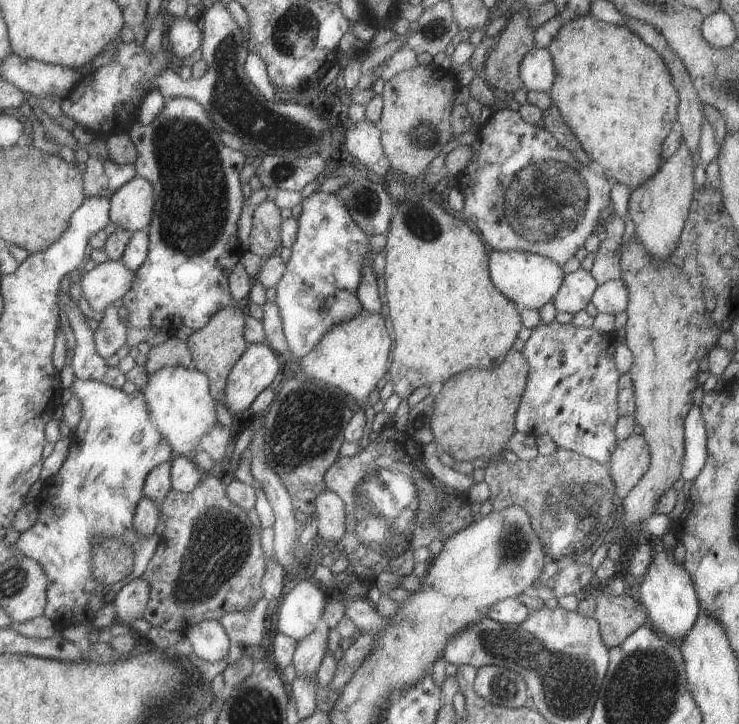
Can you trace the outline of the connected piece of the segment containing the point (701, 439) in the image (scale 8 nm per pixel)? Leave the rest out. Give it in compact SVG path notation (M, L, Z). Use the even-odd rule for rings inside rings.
M694 406L685 419L685 454L681 478L693 482L703 470L708 457L707 429L700 408Z

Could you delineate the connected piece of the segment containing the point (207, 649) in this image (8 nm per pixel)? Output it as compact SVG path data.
M206 620L191 627L184 635L191 639L195 653L204 661L220 662L232 653L230 634L218 620Z

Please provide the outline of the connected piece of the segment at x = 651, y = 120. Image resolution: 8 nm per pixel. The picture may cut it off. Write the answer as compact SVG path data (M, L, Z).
M589 13L587 16L564 23L562 29L555 35L555 38L549 43L547 50L553 56L553 62L556 64L557 79L554 82L553 89L549 91L553 105L561 113L563 122L574 132L575 138L578 138L583 150L590 156L590 159L597 162L604 169L605 177L612 178L612 184L619 183L628 186L634 190L645 184L650 178L653 178L660 170L663 164L663 143L670 135L673 125L679 121L679 93L674 87L672 76L666 67L664 60L656 53L653 47L647 46L632 30L626 26L618 27L606 22L598 21Z

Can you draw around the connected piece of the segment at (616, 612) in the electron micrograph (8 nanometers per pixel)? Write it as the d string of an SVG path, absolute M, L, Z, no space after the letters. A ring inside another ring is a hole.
M605 588L597 594L595 602L593 618L598 622L602 641L608 648L619 646L630 634L648 624L647 614L629 593L617 596Z

